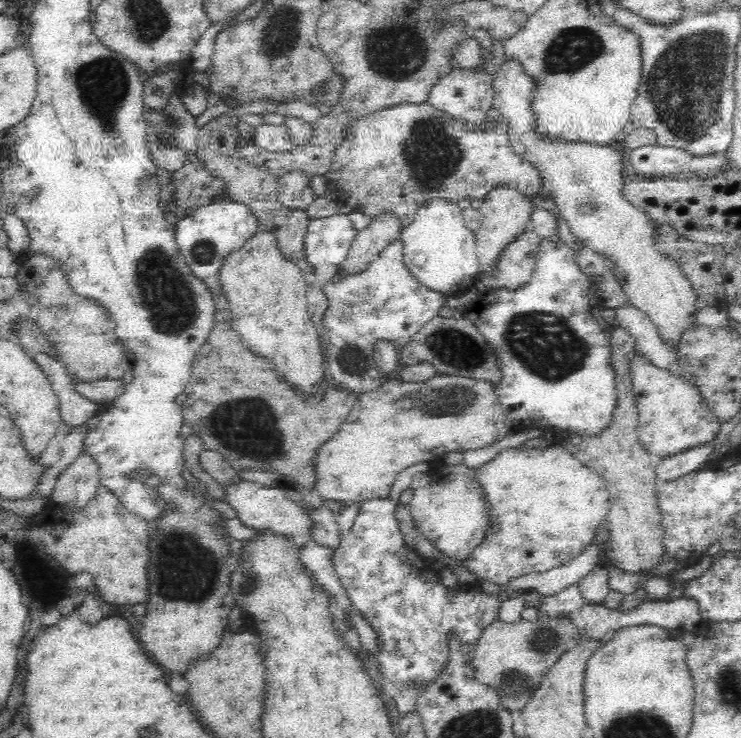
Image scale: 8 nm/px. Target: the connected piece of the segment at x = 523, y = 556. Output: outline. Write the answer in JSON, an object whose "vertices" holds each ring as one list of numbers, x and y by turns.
{"vertices":[[524,446,510,448,473,472,473,479,479,484,483,507,489,518,484,538,462,561,476,576,476,584,488,581,504,585,520,575,544,572,565,565,592,544,596,527,607,513,609,492,598,474,592,474,586,466,580,466,580,462,564,450,562,446,550,446,550,450,542,452,528,450]]}

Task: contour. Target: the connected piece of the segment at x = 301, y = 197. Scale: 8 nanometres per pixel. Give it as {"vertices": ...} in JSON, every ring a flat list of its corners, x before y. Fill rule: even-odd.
{"vertices":[[292,172,278,179,278,202,285,210,304,210,315,200,315,192,311,188,313,176,300,172]]}

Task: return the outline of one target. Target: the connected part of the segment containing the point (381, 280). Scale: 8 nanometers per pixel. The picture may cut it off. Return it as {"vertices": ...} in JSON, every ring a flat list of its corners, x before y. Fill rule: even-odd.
{"vertices":[[400,240,388,244,384,250,372,262,369,262,363,271,357,273,337,272,324,284,324,293,328,300,324,314,321,316,321,336,323,336,323,348,327,356,327,372,329,379,343,390,356,393,363,392,380,386,381,376,375,365,376,356,373,347,376,342,385,340,391,342,397,350,410,342,424,324,436,318,440,308,446,302,447,294,426,288,406,267,403,261,403,244]]}

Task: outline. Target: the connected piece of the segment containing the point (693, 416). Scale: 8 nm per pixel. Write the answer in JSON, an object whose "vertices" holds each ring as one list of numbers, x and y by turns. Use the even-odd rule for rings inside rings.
{"vertices":[[637,354,632,358,632,388,637,404,638,441,648,451,655,468,668,456,678,456,712,442,720,432,721,423,692,385,676,373,654,368]]}

